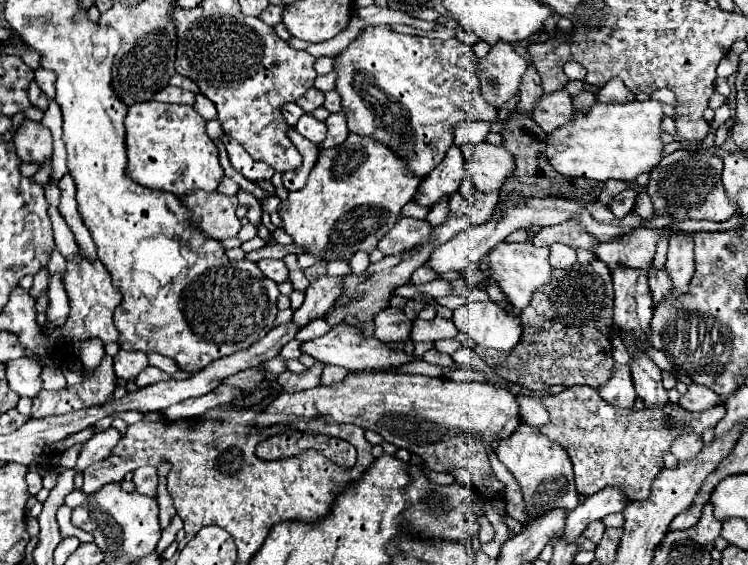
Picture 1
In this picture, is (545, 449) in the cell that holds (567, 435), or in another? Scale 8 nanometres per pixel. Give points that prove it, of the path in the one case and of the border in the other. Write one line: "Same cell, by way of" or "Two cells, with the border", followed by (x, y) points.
Two cells, with the border (539, 427), (539, 430), (545, 436), (558, 442), (567, 451), (574, 468), (574, 481), (579, 495)

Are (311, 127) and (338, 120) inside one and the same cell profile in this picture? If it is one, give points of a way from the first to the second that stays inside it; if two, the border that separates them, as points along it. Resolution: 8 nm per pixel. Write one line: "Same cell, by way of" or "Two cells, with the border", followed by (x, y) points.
Two cells, with the border (319, 147), (323, 143), (323, 140), (325, 140), (327, 135), (327, 125), (325, 123)

